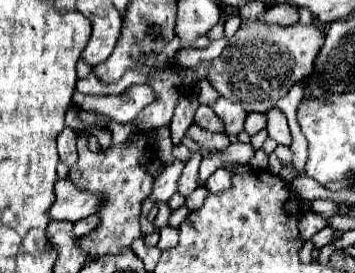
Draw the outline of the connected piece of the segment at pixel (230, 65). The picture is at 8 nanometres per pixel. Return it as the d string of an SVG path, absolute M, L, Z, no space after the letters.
M263 19L241 23L223 53L213 61L209 69L209 83L221 97L241 103L247 113L267 113L295 83L303 81L313 71L321 45L323 33L317 25L307 27L297 23L291 27L279 27L269 25Z

